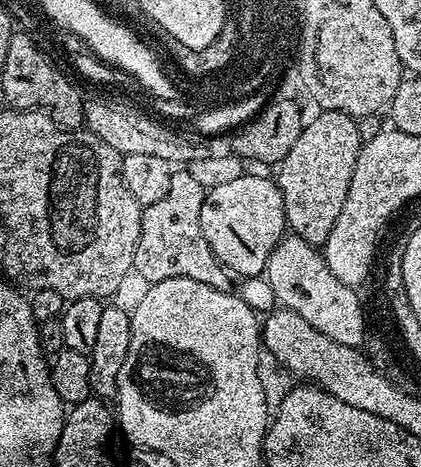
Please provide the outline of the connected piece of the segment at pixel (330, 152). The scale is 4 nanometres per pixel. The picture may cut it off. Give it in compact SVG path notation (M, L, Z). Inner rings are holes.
M320 111L305 122L298 141L278 165L280 172L274 175L274 182L282 193L287 230L311 247L323 248L338 221L338 213L342 213L361 146L358 122L353 116L341 111Z

